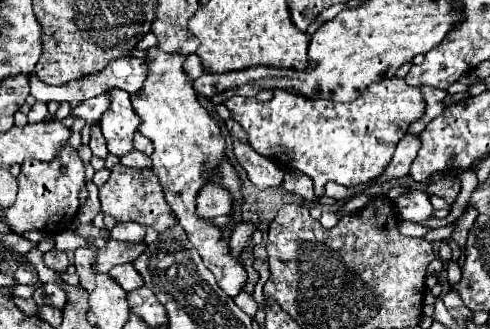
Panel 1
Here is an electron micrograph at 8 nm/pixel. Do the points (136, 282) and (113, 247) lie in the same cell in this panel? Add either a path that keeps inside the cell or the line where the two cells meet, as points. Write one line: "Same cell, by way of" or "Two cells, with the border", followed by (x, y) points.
Two cells, with the border (108, 273), (112, 268), (115, 268), (120, 264), (127, 264), (128, 262), (133, 263)

